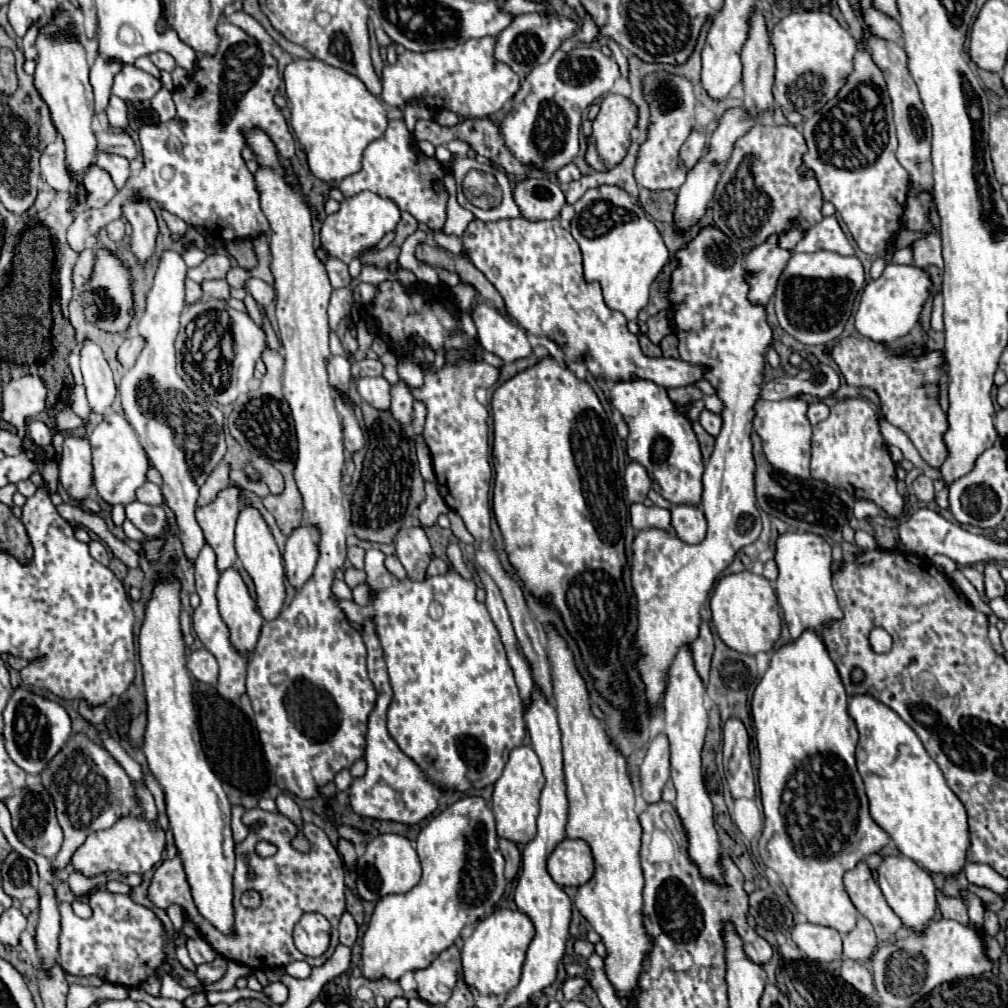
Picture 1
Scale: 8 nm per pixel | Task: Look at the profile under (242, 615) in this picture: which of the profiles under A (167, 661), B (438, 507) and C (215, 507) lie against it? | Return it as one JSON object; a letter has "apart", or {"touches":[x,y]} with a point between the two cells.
{"A":"apart","B":"apart","C":{"touches":[228,568]}}

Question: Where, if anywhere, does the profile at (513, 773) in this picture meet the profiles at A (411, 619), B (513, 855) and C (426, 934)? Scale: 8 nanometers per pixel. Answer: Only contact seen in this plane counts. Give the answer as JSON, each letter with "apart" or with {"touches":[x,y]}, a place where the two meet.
{"A":{"touches":[507,760]},"B":{"touches":[510,840]},"C":{"touches":[494,820]}}

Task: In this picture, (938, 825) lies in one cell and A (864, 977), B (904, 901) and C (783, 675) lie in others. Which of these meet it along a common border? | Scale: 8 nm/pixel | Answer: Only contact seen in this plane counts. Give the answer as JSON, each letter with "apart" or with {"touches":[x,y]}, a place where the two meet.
{"A":"apart","B":{"touches":[917,863]},"C":{"touches":[860,774]}}

